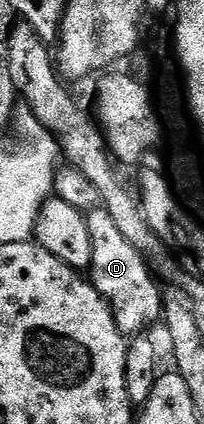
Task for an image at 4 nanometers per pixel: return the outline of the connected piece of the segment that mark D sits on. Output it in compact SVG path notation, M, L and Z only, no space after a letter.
M104 208L87 211L90 244L92 245L92 265L90 281L112 308L112 316L118 328L126 336L140 336L152 321L162 314L161 287L150 273L147 261L118 232Z

